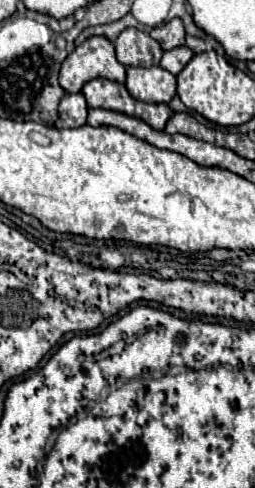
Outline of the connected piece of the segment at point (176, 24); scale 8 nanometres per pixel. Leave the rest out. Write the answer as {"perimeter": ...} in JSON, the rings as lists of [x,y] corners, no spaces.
{"perimeter":[[[179,17],[167,21],[167,23],[161,25],[161,27],[155,27],[149,35],[161,45],[163,51],[185,45],[185,29],[183,29],[183,23],[181,23]]]}

